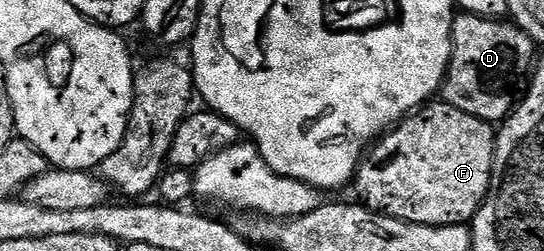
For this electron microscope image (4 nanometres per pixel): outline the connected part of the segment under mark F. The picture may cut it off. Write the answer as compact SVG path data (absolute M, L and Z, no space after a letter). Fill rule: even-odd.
M445 102L434 103L427 103L395 124L365 153L352 188L358 191L357 199L365 207L388 218L433 228L469 225L492 187L490 179L494 173L496 128L491 121L464 114L464 110L456 110L456 106Z

